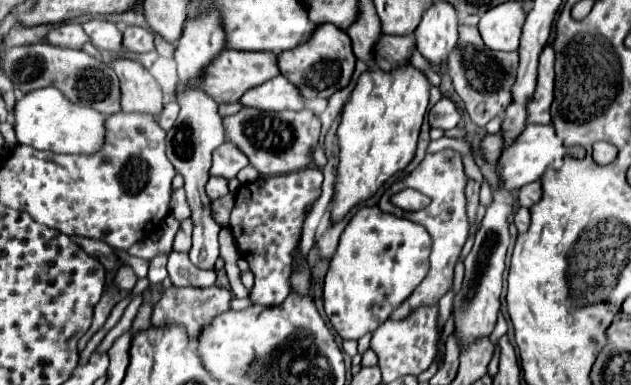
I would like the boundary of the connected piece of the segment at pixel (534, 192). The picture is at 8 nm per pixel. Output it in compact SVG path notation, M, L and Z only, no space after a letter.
M530 182L516 192L516 202L518 202L518 206L530 208L532 204L536 204L540 200L540 194L542 194L540 182Z

